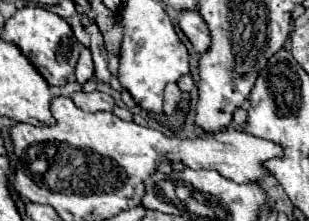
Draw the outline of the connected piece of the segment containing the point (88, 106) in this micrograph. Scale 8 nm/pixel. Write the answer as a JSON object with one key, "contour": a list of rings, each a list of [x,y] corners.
{"contour":[[[80,90],[80,92],[74,92],[70,98],[78,108],[82,108],[86,112],[110,112],[114,108],[112,96],[108,96],[104,92],[98,92],[98,90],[90,92],[90,94]]]}

